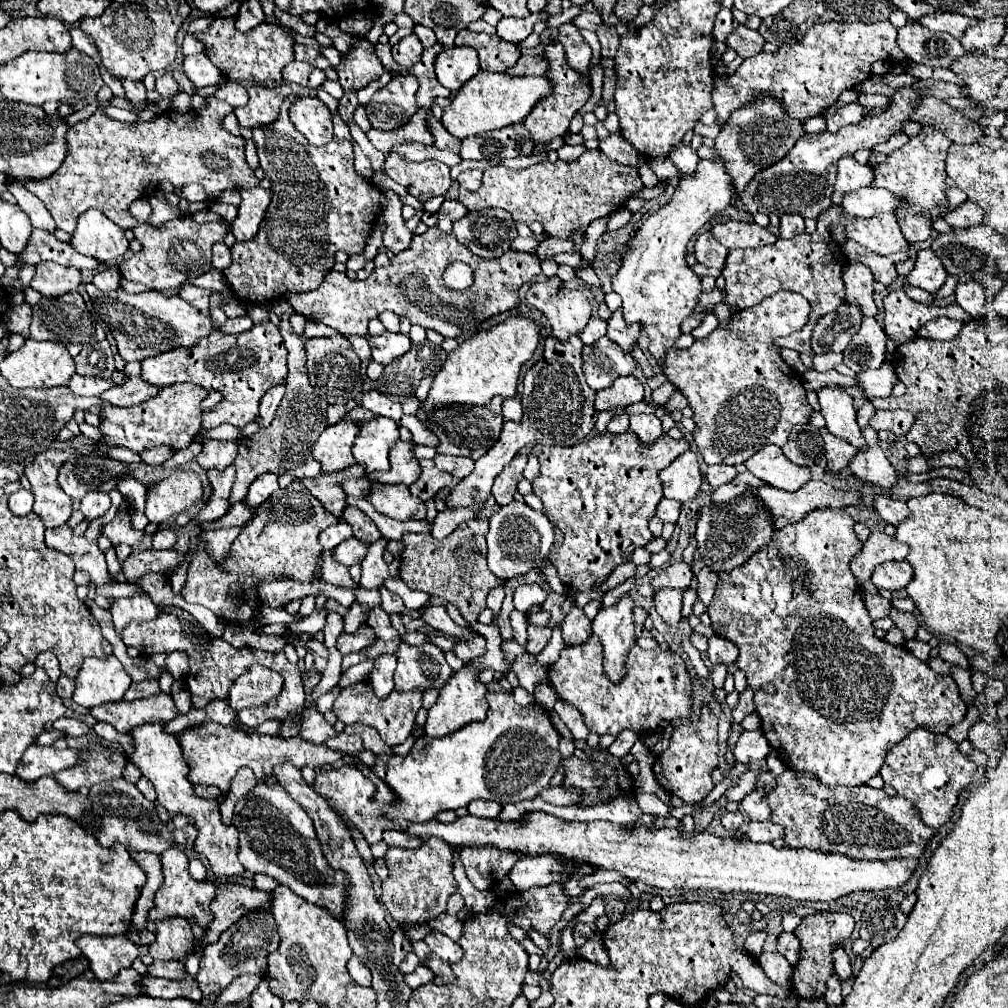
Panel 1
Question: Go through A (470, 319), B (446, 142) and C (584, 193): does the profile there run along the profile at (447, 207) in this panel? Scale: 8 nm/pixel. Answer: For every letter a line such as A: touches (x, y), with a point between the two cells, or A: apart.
A: touches (442, 230)
B: apart
C: touches (463, 204)

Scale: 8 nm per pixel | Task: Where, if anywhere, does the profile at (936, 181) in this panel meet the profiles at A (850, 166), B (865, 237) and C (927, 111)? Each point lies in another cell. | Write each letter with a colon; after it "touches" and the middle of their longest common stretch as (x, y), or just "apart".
A: touches (873, 176)
B: touches (901, 229)
C: touches (938, 130)

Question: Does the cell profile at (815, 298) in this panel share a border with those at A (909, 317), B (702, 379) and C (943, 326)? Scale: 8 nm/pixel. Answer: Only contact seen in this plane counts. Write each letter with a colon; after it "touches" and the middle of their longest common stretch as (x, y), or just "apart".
A: apart
B: touches (774, 294)
C: apart

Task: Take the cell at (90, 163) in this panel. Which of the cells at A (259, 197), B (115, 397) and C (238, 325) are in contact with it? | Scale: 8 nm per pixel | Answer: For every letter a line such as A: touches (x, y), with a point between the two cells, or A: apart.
A: touches (249, 187)
B: apart
C: apart

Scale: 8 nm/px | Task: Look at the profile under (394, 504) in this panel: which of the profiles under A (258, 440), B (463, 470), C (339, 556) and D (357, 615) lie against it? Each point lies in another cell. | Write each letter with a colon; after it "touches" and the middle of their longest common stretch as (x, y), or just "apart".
A: apart
B: apart
C: apart
D: apart

